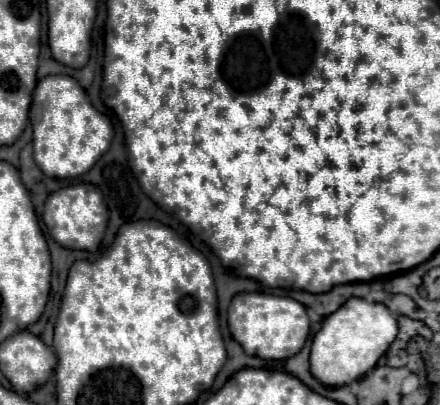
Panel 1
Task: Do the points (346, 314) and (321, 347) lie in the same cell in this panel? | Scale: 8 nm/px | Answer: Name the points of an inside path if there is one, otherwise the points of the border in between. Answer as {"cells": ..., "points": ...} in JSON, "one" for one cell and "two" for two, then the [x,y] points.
{"cells":"one","points":[[331,323],[318,345]]}

